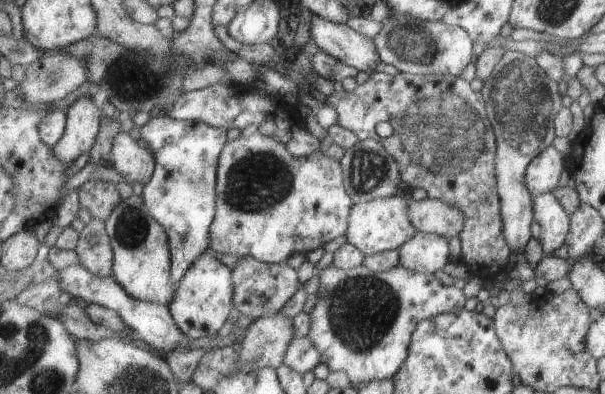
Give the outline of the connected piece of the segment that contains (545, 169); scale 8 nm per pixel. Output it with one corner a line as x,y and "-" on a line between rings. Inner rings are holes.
550,145
528,167
526,185
528,185
532,196
554,191
560,185
560,177
564,170
564,153

